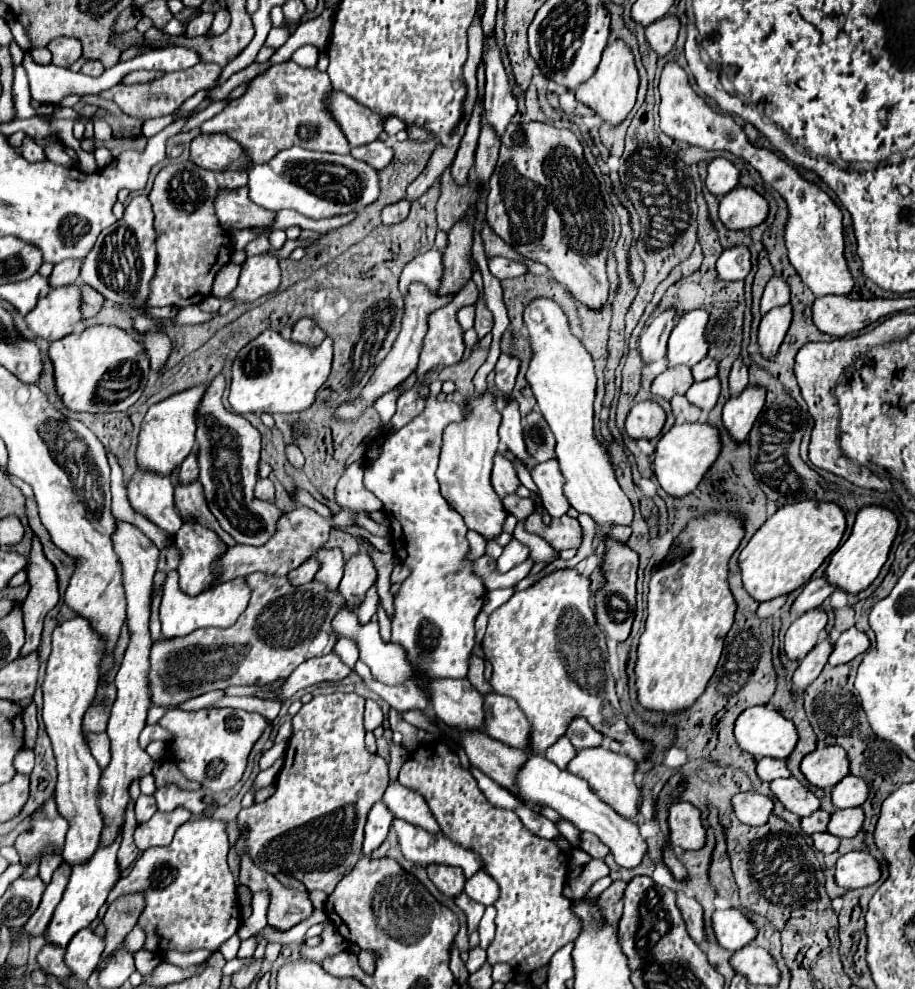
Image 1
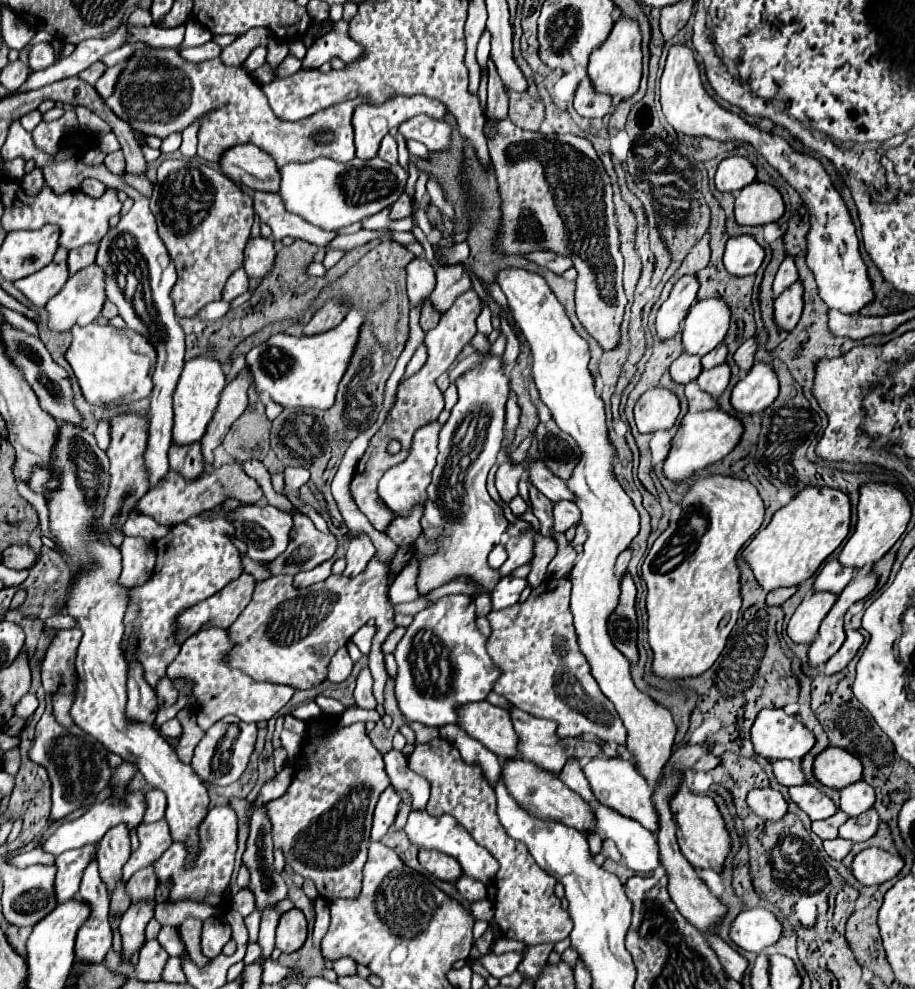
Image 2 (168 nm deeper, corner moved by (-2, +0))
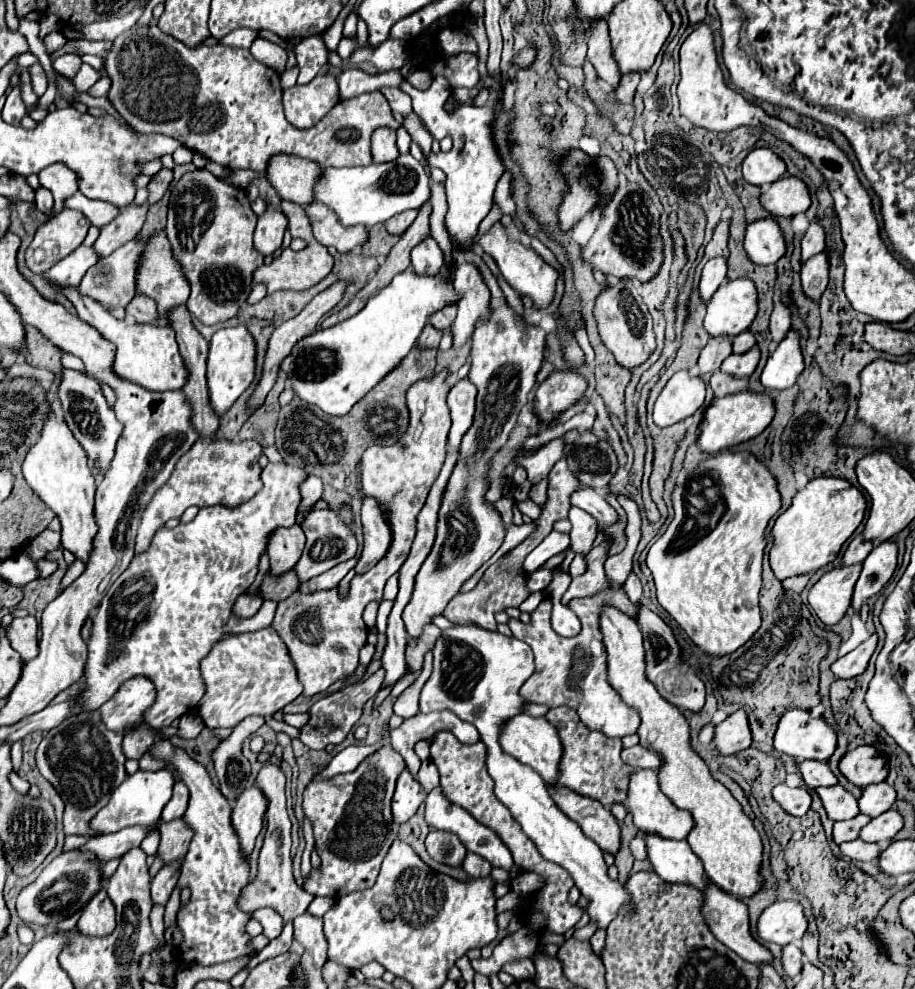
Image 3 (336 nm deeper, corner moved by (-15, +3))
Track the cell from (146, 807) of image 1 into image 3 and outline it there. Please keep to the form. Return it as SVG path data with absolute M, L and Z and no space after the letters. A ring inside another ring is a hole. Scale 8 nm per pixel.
M179 780L173 788L173 796L171 800L167 802L167 806L163 808L163 814L161 814L161 820L163 822L171 822L175 818L181 818L187 810L187 802L189 802L189 790L187 786Z

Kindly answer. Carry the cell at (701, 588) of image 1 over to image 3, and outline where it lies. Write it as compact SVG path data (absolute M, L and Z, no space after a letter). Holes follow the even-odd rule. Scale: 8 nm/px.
M725 450L709 454L695 470L685 474L685 482L671 492L675 518L647 552L659 604L675 618L689 638L711 656L725 656L741 648L761 628L759 588L761 562L767 546L765 530L781 508L775 476L753 454L745 450Z

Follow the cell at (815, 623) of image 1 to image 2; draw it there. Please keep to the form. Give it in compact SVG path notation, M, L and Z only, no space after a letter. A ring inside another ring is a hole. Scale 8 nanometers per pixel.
M808 593L788 623L788 637L794 643L812 643L822 619L836 603L834 593Z

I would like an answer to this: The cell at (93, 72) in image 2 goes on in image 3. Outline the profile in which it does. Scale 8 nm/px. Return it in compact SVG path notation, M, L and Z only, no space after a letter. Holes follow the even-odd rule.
M83 64L83 66L79 68L79 72L71 78L71 84L75 86L77 92L87 92L99 78L101 78L101 72L99 72L99 70L93 70L91 66Z

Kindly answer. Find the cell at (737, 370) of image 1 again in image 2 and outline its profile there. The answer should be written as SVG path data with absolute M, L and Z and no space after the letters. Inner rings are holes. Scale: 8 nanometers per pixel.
M748 339L746 343L742 343L742 347L736 349L736 353L732 355L734 363L740 367L740 377L746 375L750 371L750 367L754 365L754 353L756 353L756 341Z

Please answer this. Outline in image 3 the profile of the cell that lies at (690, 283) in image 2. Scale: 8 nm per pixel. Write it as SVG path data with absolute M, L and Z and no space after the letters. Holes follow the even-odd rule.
M723 256L711 258L705 264L703 274L701 274L701 282L699 282L701 298L709 300L715 294L715 290L719 288L719 284L725 280L725 276L727 276L727 258L723 258Z

